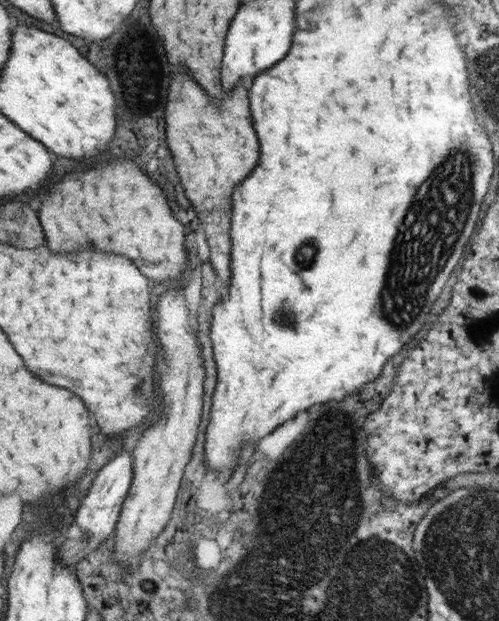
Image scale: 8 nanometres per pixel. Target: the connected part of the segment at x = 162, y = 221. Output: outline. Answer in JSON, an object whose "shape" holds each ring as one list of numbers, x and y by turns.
{"shape":[[115,159,113,163,107,161,93,169,79,171,77,175,67,175,63,181,57,181,51,187,45,205,42,205,41,209,43,213,40,213,40,218,45,225,49,245,51,249,57,249,57,253,73,253,77,249,83,249,85,245,87,245,85,249,121,253,125,257,133,257,133,261,137,261,137,265,145,269,145,275,155,283,179,281,189,265,183,225,171,215,165,195,157,189,157,185,151,183,151,179,133,161]]}

